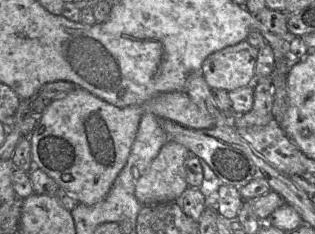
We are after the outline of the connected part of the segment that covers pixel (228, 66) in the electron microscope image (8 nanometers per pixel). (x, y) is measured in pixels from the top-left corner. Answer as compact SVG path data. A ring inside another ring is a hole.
M241 41L212 53L200 71L211 89L231 92L253 84L257 56L256 47Z

